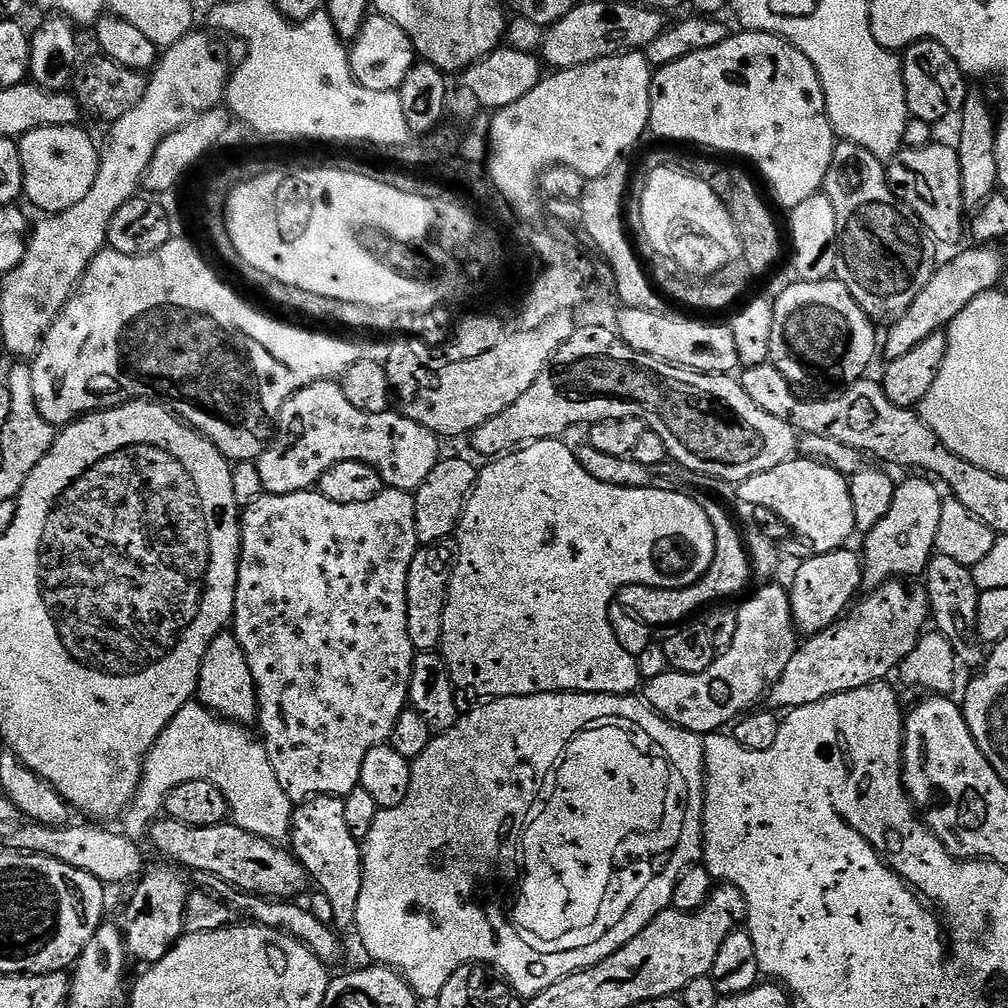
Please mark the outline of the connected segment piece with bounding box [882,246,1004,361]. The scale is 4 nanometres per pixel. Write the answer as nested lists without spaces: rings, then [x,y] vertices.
[[[971,246],[965,252],[957,254],[953,260],[948,260],[939,265],[933,272],[930,282],[922,286],[922,294],[910,302],[910,310],[898,318],[898,322],[887,325],[885,334],[882,336],[882,356],[885,361],[903,358],[905,354],[910,354],[914,346],[926,342],[930,334],[944,332],[978,294],[986,294],[997,287],[996,284],[1004,276],[1004,256],[996,246]]]

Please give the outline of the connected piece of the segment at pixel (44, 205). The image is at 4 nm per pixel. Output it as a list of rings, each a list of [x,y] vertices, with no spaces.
[[[50,126],[30,130],[19,137],[24,196],[34,207],[41,208],[41,213],[59,214],[70,210],[70,206],[78,206],[78,202],[90,194],[94,178],[98,178],[100,149],[97,141],[92,141],[82,129],[80,126]]]

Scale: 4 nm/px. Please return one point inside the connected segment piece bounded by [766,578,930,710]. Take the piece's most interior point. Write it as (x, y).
(862, 648)

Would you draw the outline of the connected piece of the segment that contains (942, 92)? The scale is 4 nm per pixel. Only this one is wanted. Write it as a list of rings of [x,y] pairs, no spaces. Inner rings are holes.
[[[920,40],[916,44],[910,44],[903,49],[900,69],[906,90],[908,115],[911,119],[936,126],[939,125],[939,120],[952,115],[955,117],[963,109],[970,91],[969,81],[958,62],[950,58],[946,46],[933,40]]]

